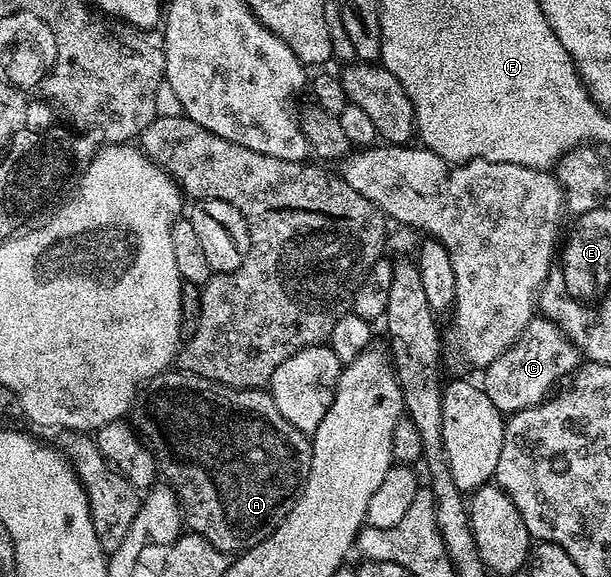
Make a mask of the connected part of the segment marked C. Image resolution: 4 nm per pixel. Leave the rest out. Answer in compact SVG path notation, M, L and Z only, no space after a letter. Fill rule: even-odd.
M535 317L522 330L518 340L484 369L483 375L486 376L480 379L480 386L498 411L523 411L543 403L563 380L578 370L579 366L580 352L569 337L551 319Z

